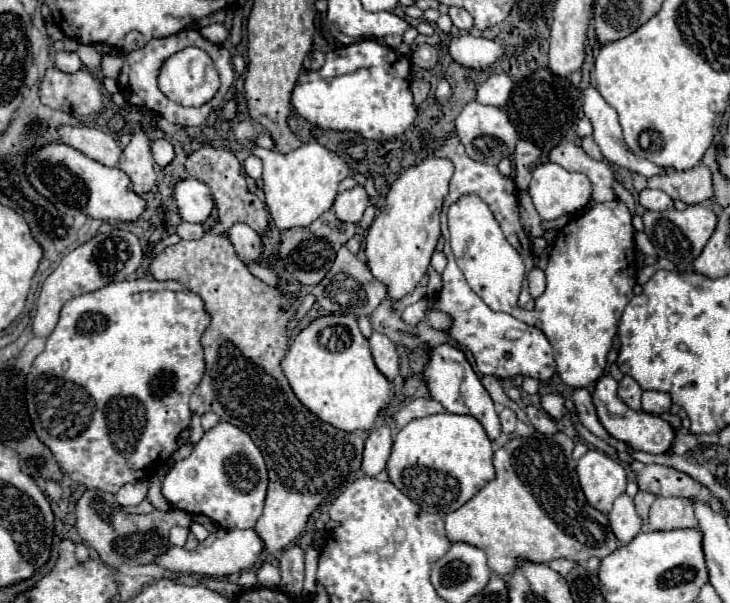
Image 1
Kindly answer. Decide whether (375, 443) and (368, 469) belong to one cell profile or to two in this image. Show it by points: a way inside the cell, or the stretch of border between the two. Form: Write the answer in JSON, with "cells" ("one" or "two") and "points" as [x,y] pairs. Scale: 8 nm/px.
{"cells":"one","points":[[381,447]]}

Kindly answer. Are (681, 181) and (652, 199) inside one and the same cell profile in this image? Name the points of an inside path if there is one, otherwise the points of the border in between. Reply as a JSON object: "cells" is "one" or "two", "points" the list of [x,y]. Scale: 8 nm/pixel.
{"cells":"two","points":[[647,187],[662,189],[675,201]]}

